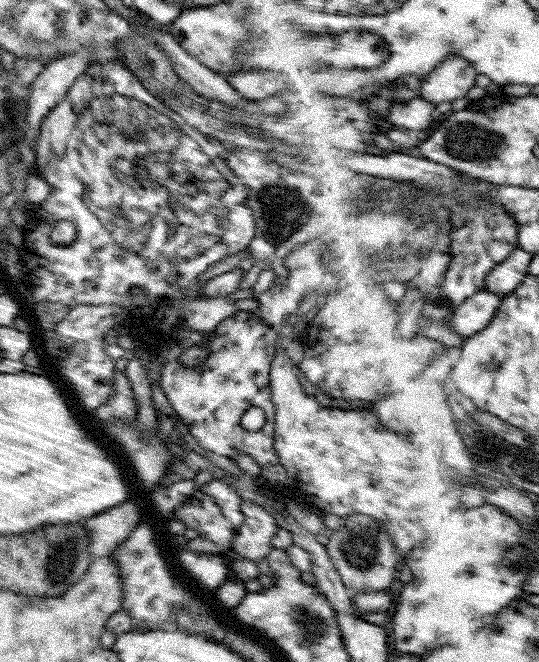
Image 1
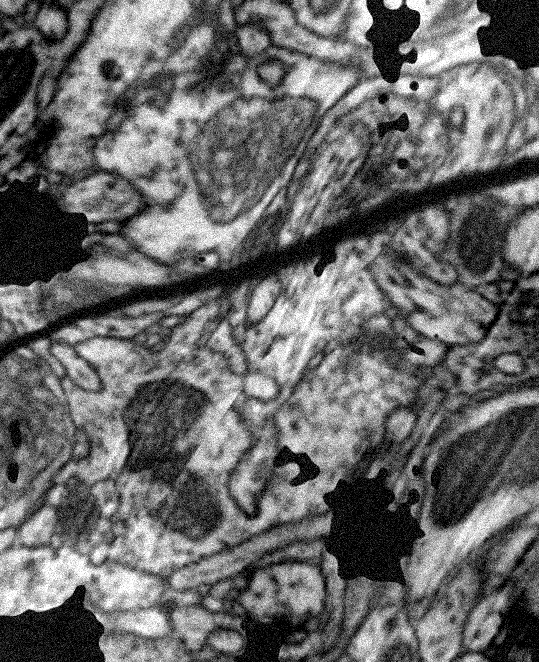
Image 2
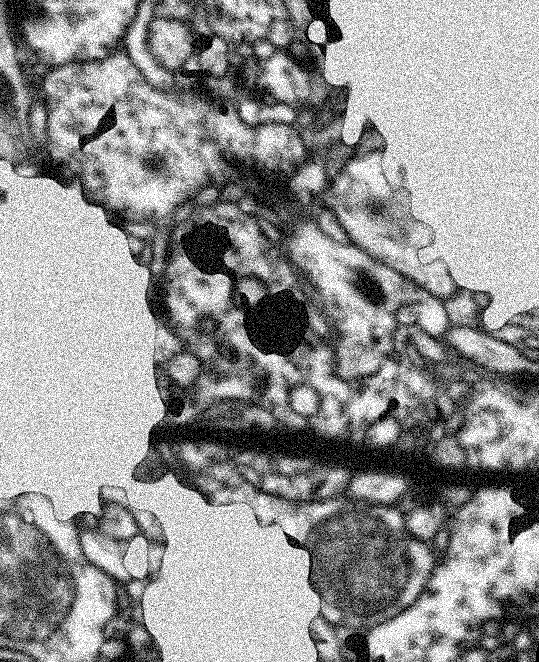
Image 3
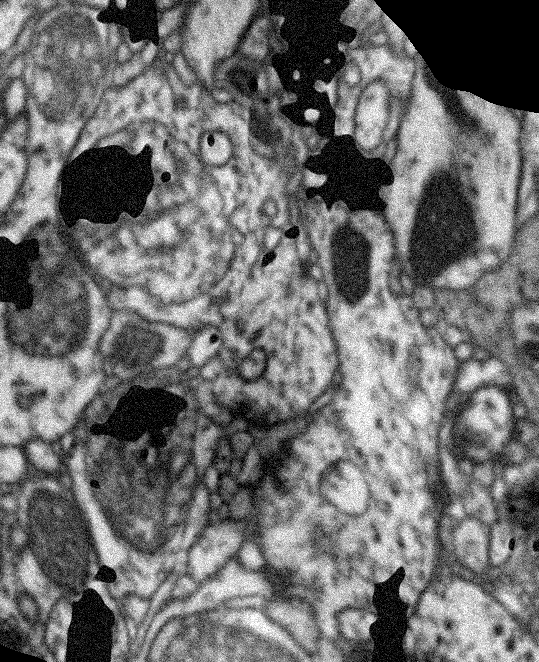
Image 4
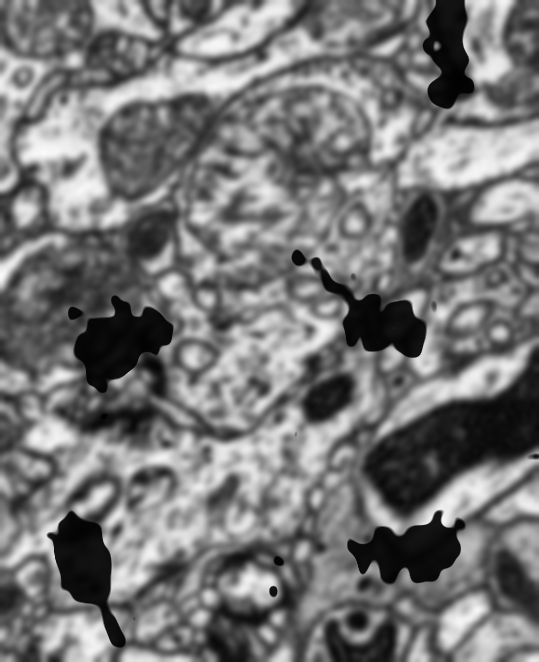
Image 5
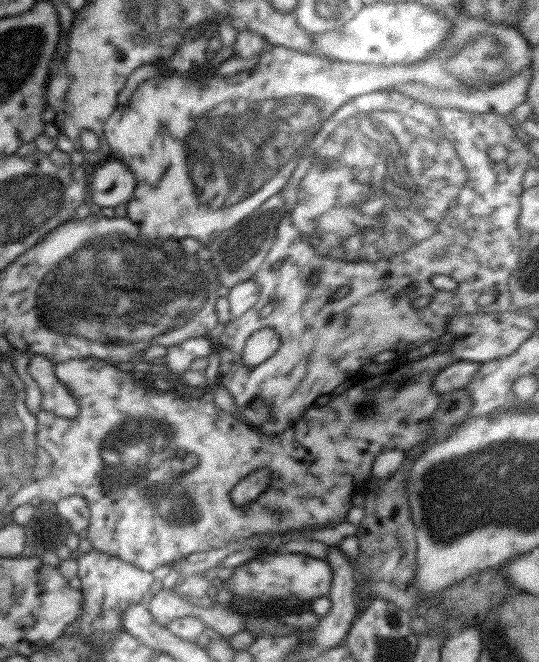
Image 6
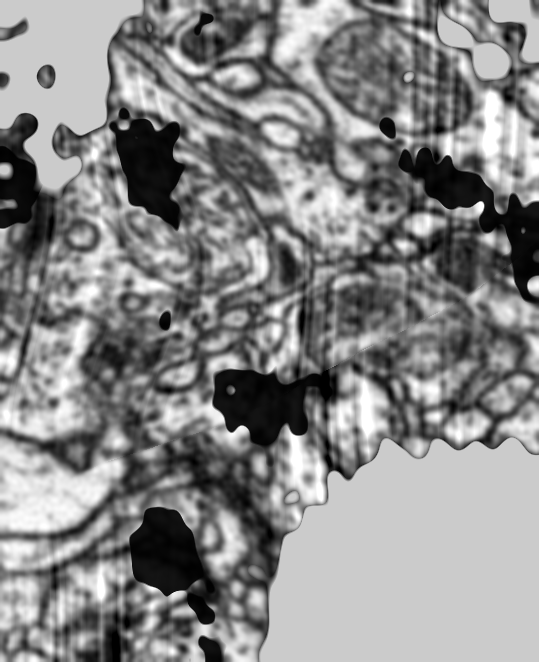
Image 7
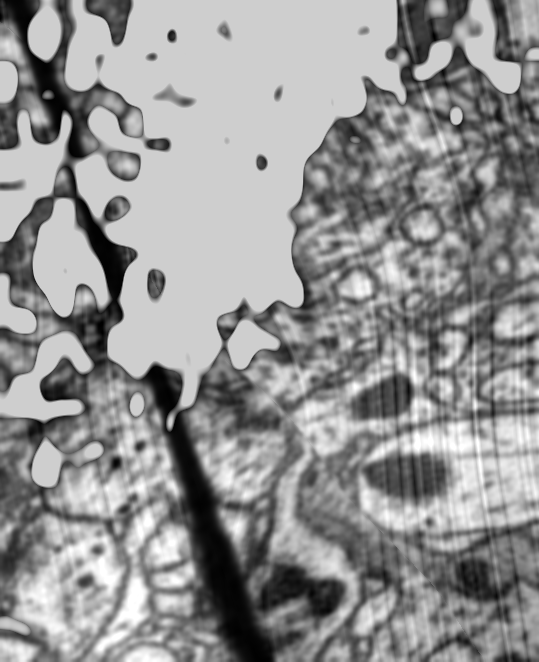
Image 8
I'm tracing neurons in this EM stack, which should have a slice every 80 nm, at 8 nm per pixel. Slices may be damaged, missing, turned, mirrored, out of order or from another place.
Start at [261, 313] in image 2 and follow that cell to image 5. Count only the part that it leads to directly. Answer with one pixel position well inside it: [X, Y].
[191, 357]

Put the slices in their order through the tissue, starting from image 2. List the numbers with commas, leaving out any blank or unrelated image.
2, 6, 5, 4, 8, 3, 7, 1

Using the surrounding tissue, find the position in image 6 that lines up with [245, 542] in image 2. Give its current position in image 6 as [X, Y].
[232, 540]

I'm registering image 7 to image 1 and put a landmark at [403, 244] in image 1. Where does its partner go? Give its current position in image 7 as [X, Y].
[417, 338]

